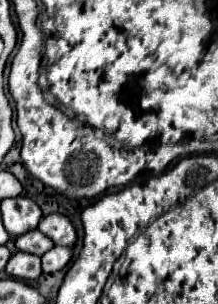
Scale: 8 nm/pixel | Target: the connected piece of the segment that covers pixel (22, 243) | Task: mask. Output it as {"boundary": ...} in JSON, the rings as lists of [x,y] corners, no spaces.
{"boundary":[[[38,229],[22,233],[16,237],[16,247],[24,253],[34,253],[34,255],[44,255],[48,249],[54,247],[52,239],[46,237],[44,233],[40,233]]]}

